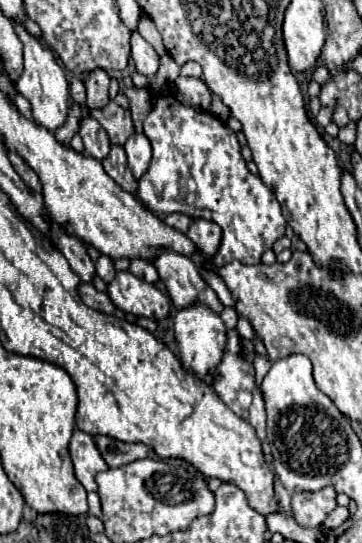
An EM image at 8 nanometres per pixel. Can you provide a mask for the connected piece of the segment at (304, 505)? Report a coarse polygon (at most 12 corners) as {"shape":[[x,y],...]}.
{"shape":[[334,487],[292,495],[302,527],[322,525],[336,507]]}

